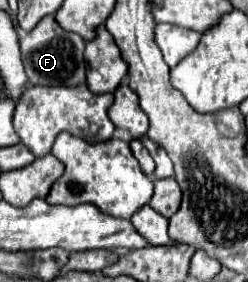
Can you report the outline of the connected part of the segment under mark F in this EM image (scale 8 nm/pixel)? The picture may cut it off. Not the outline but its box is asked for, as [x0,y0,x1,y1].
[20,16,86,86]

